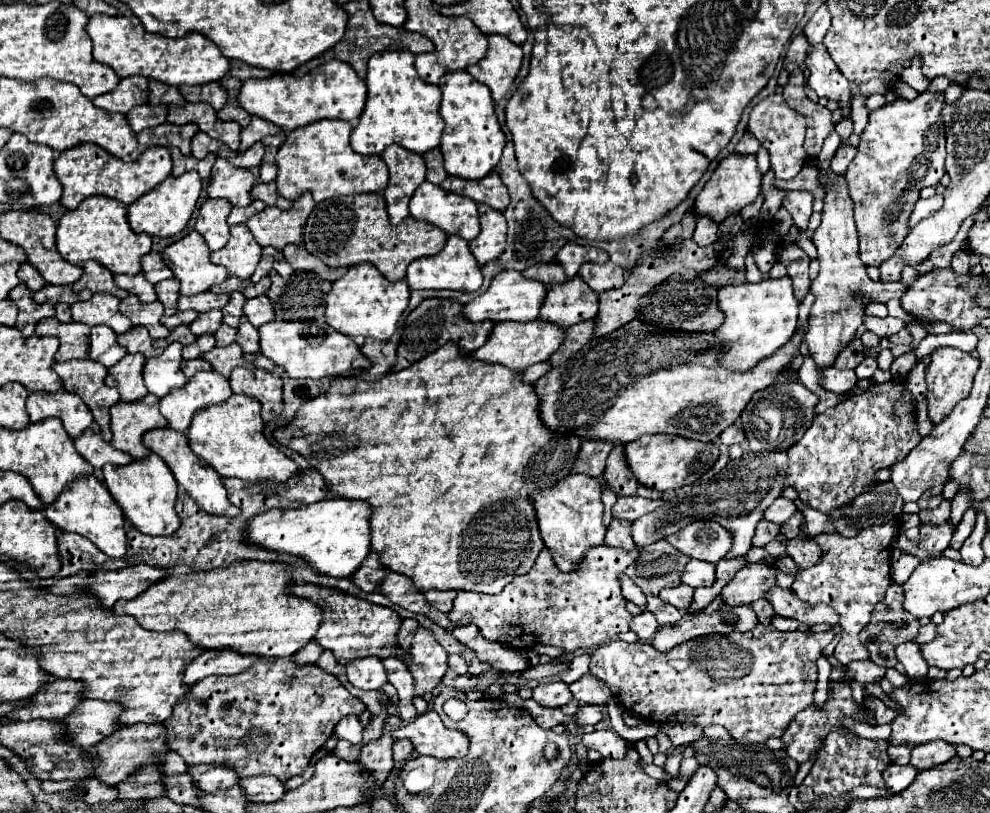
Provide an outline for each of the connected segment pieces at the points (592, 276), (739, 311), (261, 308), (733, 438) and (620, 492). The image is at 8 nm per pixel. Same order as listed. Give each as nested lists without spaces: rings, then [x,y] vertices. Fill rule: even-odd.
[[[611,260],[605,264],[593,264],[593,262],[585,262],[581,264],[579,270],[581,278],[585,278],[585,282],[595,290],[595,292],[603,292],[609,288],[617,288],[625,282],[625,270],[617,264],[613,264]]]
[[[789,276],[767,278],[757,284],[743,282],[739,286],[719,288],[719,306],[725,312],[725,322],[715,334],[727,348],[723,364],[737,372],[749,370],[761,358],[767,358],[779,346],[783,346],[793,336],[799,322],[799,300],[795,298],[793,282]]]
[[[263,294],[263,296],[257,296],[257,298],[251,298],[245,302],[243,306],[243,314],[247,316],[247,320],[253,324],[253,326],[261,326],[269,320],[275,318],[275,312],[273,312],[273,306],[269,302],[269,298]]]
[[[729,426],[729,428],[725,428],[725,430],[719,434],[719,440],[721,440],[721,444],[727,444],[727,446],[731,446],[731,444],[741,444],[741,442],[745,440],[745,434],[743,434],[741,428]]]
[[[617,444],[613,446],[609,458],[607,458],[607,468],[603,472],[603,478],[607,480],[607,484],[611,486],[611,490],[617,496],[633,496],[639,488],[637,478],[633,476],[633,472],[629,470],[629,464],[625,464],[625,446]]]

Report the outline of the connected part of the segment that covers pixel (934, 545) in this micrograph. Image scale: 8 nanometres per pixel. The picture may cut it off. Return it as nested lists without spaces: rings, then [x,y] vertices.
[[[947,520],[947,522],[941,524],[941,526],[921,524],[919,530],[921,530],[921,534],[919,534],[917,544],[909,542],[909,540],[905,538],[903,530],[901,530],[901,534],[899,534],[897,542],[895,542],[895,548],[901,548],[901,550],[905,550],[905,552],[909,552],[909,554],[915,554],[917,558],[925,560],[927,556],[939,556],[939,554],[949,546],[951,536],[953,536],[953,532],[955,532],[951,520]]]

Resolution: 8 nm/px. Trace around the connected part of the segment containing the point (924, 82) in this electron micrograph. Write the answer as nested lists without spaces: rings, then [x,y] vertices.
[[[909,66],[909,68],[905,68],[905,70],[901,72],[899,80],[907,82],[907,84],[909,84],[911,88],[915,88],[917,92],[925,92],[927,86],[929,86],[929,80],[923,76],[921,68],[917,68],[917,66]]]

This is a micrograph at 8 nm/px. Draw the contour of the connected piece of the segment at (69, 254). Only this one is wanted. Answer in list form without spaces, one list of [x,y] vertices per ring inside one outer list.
[[[89,196],[79,208],[61,216],[57,224],[57,250],[71,264],[97,260],[113,274],[137,274],[141,272],[141,256],[151,250],[151,236],[131,230],[123,202],[109,196]]]

